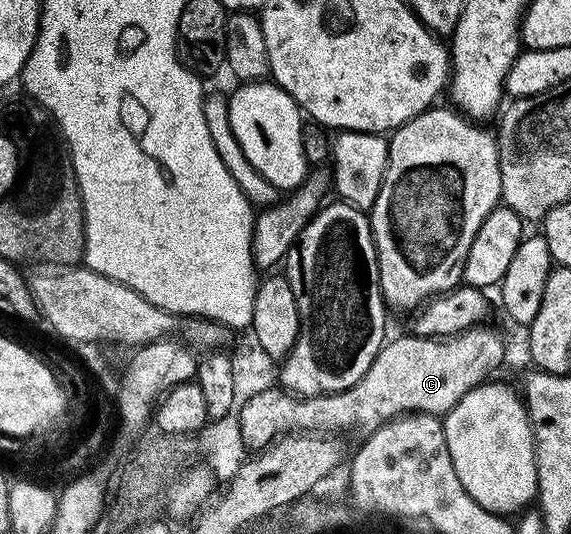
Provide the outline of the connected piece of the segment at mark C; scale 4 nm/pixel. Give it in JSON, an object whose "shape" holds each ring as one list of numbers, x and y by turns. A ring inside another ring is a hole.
{"shape":[[472,326,459,332,456,336,448,336,446,338,428,338,426,336,417,336,414,334,406,334,407,336,399,336,396,340,388,339,383,345,383,349,377,354,377,358,373,358,373,362,369,366,369,370,360,378,356,384,349,386,349,390,341,390,334,392,328,396,296,396,282,387,274,386,269,389,262,390,259,394,254,394,253,398,246,402,245,406,237,411,240,420,240,432,244,445,251,450,262,450,268,444,274,443,280,436,286,436,287,433,324,433,339,434,337,432,363,432,362,434,370,434,380,428,382,424,388,424,390,420,394,420,397,416,404,414,414,414,424,412,430,416,446,417,448,412,453,410,453,406,457,406,457,402,461,402,461,398,465,398,465,394,469,394,469,390,478,388,484,383,497,368,503,364,503,340,499,337,499,332,495,328,483,328,487,326]]}

